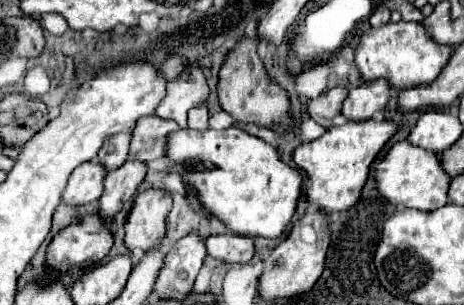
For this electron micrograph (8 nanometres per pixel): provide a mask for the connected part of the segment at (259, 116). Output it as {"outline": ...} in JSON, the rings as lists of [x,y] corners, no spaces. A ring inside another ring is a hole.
{"outline":[[[257,34],[241,36],[235,48],[227,52],[219,70],[219,84],[217,84],[219,102],[221,108],[235,118],[237,124],[247,122],[247,124],[257,124],[261,128],[273,128],[277,132],[287,132],[293,126],[289,114],[289,98],[285,90],[281,90],[275,82],[267,78],[263,62],[257,54],[259,42],[261,40],[257,40]]]}

